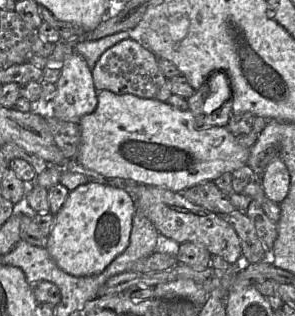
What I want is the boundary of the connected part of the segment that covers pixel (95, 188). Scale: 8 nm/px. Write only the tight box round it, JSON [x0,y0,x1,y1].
[45,181,134,277]

